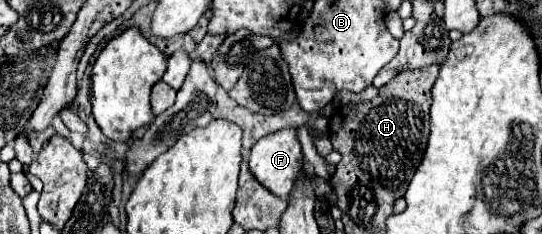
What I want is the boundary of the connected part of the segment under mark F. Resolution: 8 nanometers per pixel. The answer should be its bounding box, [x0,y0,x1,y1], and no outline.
[250,127,304,197]

